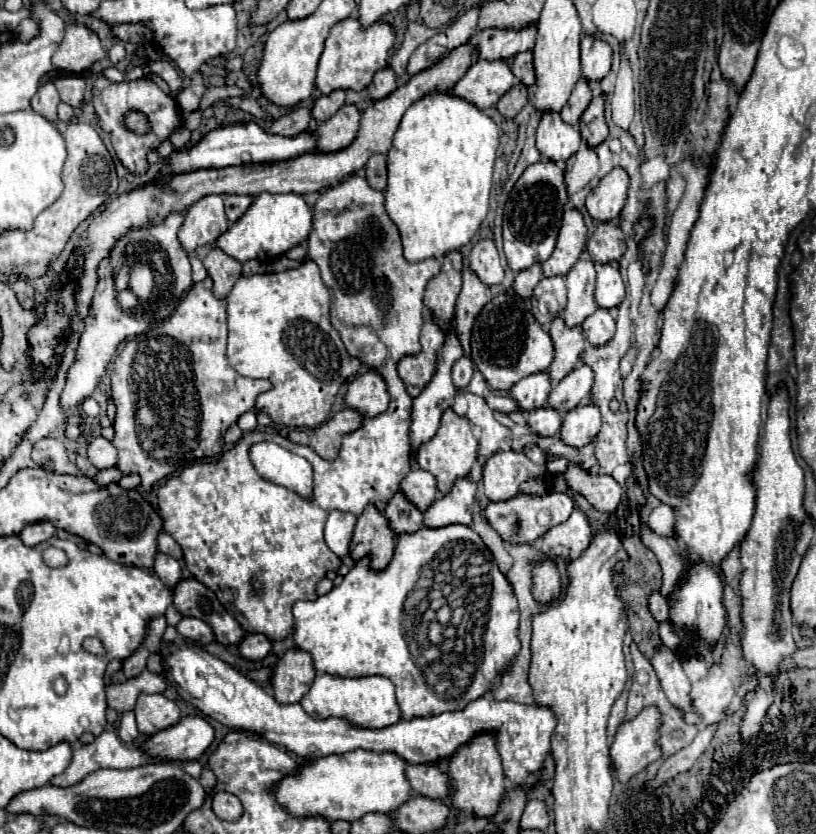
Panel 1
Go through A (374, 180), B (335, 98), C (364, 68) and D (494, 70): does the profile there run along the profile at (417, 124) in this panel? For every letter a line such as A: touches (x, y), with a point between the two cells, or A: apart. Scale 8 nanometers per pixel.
A: touches (386, 173)
B: apart
C: apart
D: touches (467, 101)

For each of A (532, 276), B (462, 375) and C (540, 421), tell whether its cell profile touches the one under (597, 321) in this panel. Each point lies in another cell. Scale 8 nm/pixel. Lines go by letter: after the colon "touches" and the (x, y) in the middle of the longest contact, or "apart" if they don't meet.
A: apart
B: apart
C: apart

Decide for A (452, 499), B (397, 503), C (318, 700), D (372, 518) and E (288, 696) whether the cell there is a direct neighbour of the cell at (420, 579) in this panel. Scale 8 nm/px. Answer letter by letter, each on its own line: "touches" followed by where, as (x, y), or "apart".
A: touches (448, 525)
B: touches (410, 533)
C: touches (370, 675)
D: touches (387, 564)
E: touches (310, 656)

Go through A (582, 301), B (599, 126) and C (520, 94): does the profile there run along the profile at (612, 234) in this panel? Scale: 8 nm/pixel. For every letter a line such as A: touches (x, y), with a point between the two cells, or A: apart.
A: touches (591, 260)
B: apart
C: apart

